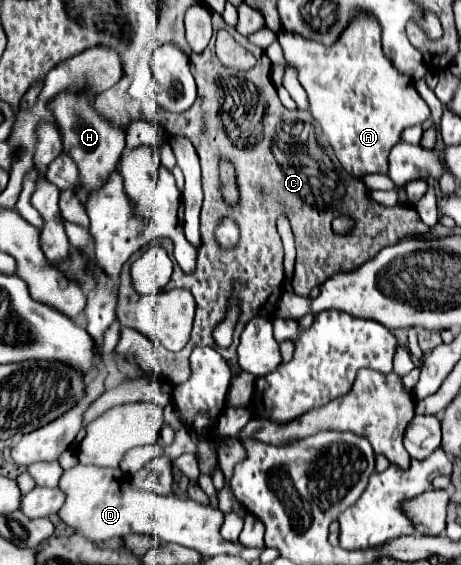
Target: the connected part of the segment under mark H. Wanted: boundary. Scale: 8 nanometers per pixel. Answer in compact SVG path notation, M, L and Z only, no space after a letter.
M65 91L53 99L49 105L55 117L59 119L61 125L61 135L63 135L63 151L75 161L79 167L79 185L83 191L97 191L103 187L107 177L117 171L121 153L125 149L125 133L105 121L93 107L91 107L93 95L83 95L83 93L73 93Z

